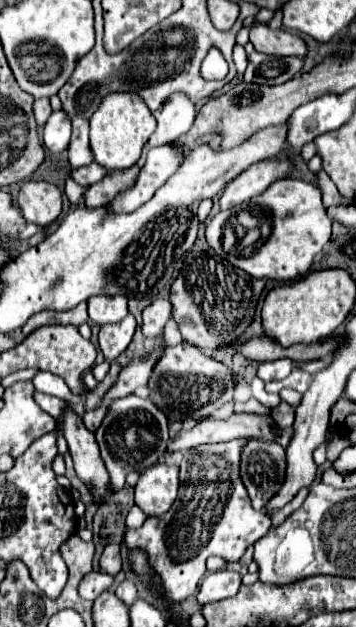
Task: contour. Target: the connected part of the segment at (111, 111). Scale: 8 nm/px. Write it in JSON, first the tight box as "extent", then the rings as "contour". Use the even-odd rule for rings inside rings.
{"extent":[90,93,156,171],"contour":[[[108,93],[90,119],[90,147],[96,163],[104,165],[108,171],[132,167],[154,129],[156,119],[138,93]]]}

